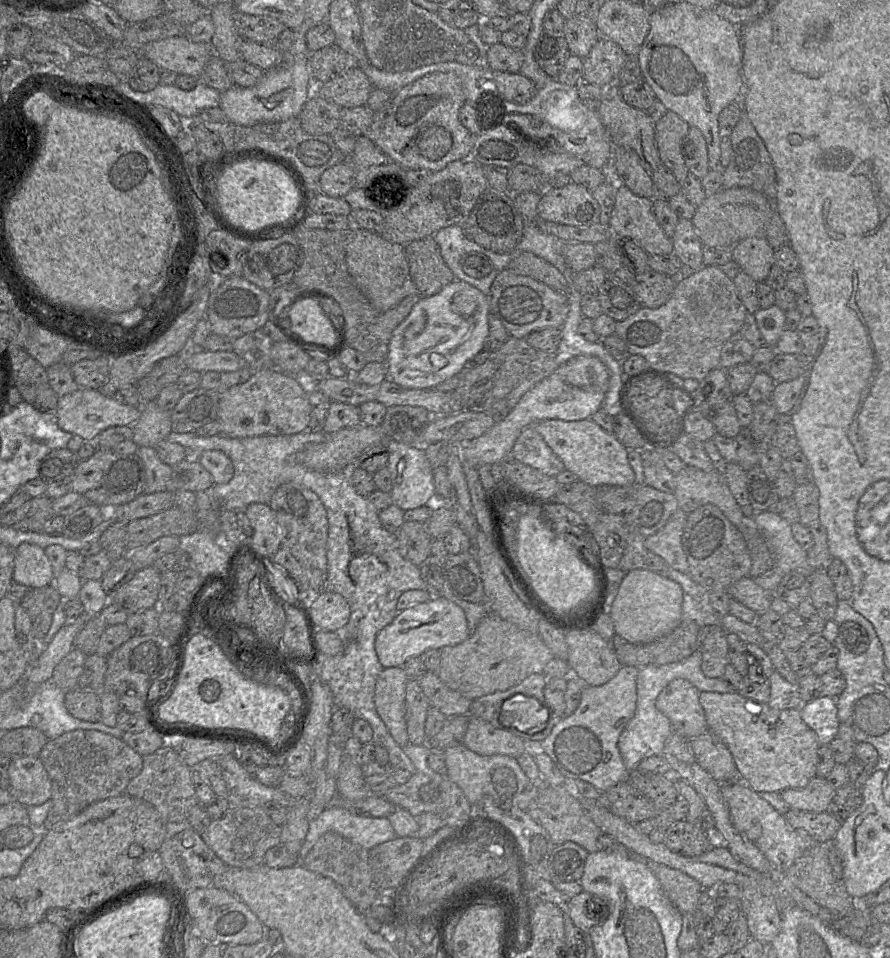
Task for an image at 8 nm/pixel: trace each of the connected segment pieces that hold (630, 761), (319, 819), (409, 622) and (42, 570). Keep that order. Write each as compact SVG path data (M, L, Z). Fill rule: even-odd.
M697 650L680 662L666 665L647 665L639 668L636 680L637 703L635 714L622 731L618 740L618 748L628 772L636 770L639 762L645 758L663 755L665 743L674 733L670 720L656 706L658 695L669 682L681 678L689 681L700 692L737 692L737 690L733 690L721 678L706 677L701 668L702 659L703 651Z
M328 806L309 823L299 852L299 863L307 856L316 841L326 832L335 832L370 850L396 838L387 817L371 817L342 806Z
M434 596L427 602L413 604L398 612L393 621L377 633L374 646L383 668L402 667L411 657L421 656L427 650L458 645L469 638L469 636L470 633L464 610L443 596Z
M22 543L15 549L13 581L29 588L53 584L55 573L44 552L36 544Z

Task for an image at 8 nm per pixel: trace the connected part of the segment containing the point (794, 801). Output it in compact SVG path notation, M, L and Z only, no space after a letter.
M816 776L805 787L787 789L780 795L790 809L825 812L829 810L835 791L826 778Z

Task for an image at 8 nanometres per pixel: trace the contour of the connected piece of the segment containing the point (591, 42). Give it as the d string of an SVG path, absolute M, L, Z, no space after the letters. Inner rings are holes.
M574 16L567 19L563 30L570 54L584 59L602 37L594 22Z

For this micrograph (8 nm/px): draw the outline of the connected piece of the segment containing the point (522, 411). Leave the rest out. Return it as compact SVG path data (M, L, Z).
M580 355L558 366L553 373L526 392L515 407L504 418L498 419L496 424L489 431L459 446L460 454L463 459L463 471L465 465L492 465L499 464L508 459L511 457L512 448L522 431L541 421L553 419L579 421L591 418L596 411L601 409L608 386L609 371L597 357Z

